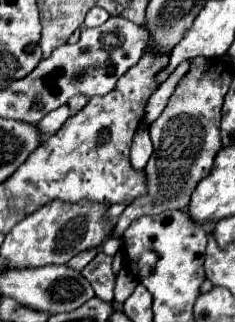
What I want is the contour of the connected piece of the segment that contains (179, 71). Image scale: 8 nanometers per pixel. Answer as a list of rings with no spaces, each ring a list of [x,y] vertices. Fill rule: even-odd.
[[[190,60],[180,62],[180,66],[170,74],[170,78],[160,86],[160,90],[156,90],[156,92],[150,96],[150,100],[148,100],[148,104],[146,104],[146,116],[144,116],[146,124],[150,124],[152,120],[156,120],[156,116],[164,110],[170,94],[172,94],[174,88],[176,88],[176,82],[184,76],[184,72],[188,72],[188,68],[190,68]]]

